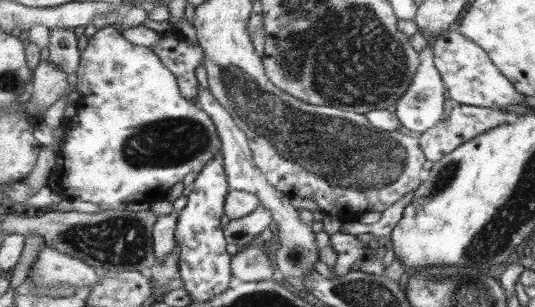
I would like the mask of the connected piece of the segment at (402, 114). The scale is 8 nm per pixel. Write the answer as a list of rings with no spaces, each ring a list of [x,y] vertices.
[[[429,39],[428,45],[424,49],[420,49],[420,68],[416,71],[415,78],[408,90],[399,98],[396,106],[396,117],[404,128],[408,128],[415,133],[425,133],[429,128],[436,126],[444,116],[446,110],[446,99],[449,94],[445,89],[444,81],[440,76],[440,71],[436,69],[434,64],[434,53],[432,53],[432,41]]]

